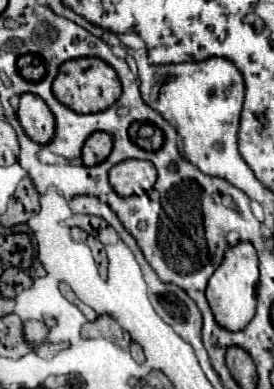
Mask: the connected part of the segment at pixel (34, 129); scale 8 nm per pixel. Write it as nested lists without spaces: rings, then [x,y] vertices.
[[[20,94],[20,106],[18,106],[18,120],[24,128],[24,132],[40,146],[46,146],[52,142],[56,134],[56,120],[48,104],[36,96],[36,94]]]

